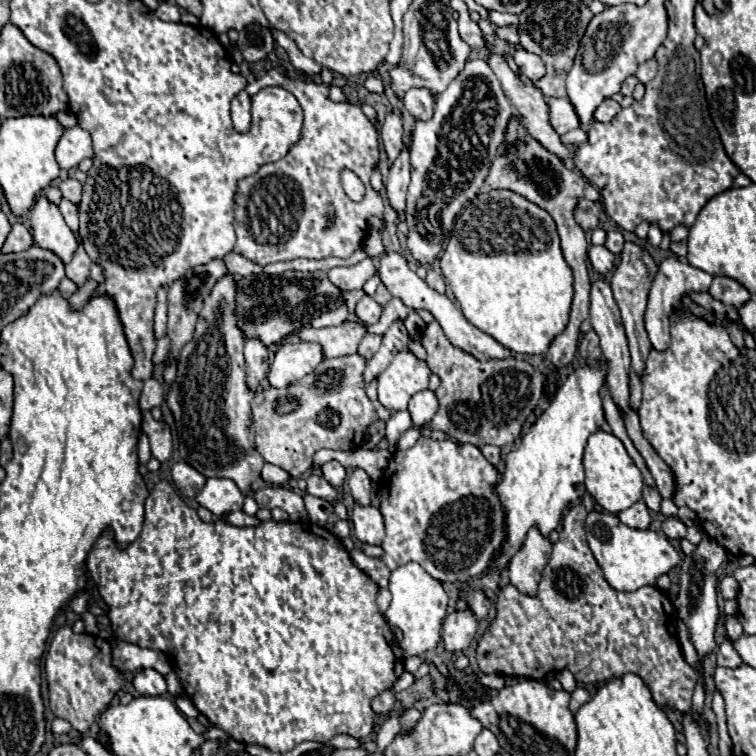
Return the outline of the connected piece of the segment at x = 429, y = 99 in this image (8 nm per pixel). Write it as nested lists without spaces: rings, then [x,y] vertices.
[[[414,88],[404,96],[404,108],[416,120],[430,120],[434,112],[434,96],[424,88]]]

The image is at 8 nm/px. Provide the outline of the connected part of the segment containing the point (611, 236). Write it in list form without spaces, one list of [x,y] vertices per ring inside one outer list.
[[[610,230],[608,236],[606,236],[606,244],[604,244],[610,252],[614,254],[620,254],[622,252],[622,246],[624,246],[624,236],[618,232],[618,230]]]

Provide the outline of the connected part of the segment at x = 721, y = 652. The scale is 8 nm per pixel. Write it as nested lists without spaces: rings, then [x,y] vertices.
[[[726,640],[720,648],[718,648],[718,666],[724,668],[736,668],[742,664],[742,658],[738,656],[738,652],[732,648],[732,642]]]

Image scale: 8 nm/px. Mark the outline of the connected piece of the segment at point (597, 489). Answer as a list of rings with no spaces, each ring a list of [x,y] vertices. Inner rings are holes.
[[[598,430],[588,438],[586,452],[584,452],[584,470],[586,470],[586,488],[592,498],[608,512],[620,514],[622,510],[630,508],[634,502],[642,498],[642,474],[636,468],[634,460],[626,452],[624,444],[612,434]]]

